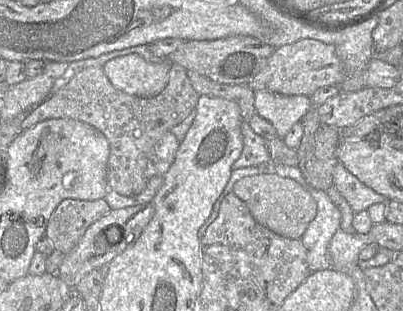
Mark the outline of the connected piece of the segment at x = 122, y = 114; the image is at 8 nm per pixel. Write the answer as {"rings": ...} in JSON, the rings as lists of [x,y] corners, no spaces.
{"rings":[[[172,64],[166,87],[152,98],[140,98],[119,91],[113,87],[103,67],[88,67],[75,74],[55,94],[44,99],[24,119],[21,129],[25,131],[42,121],[59,118],[71,118],[93,126],[109,143],[109,189],[122,196],[135,196],[146,188],[144,171],[154,146],[166,132],[196,109],[199,97],[190,83],[187,70],[179,64]]]}

